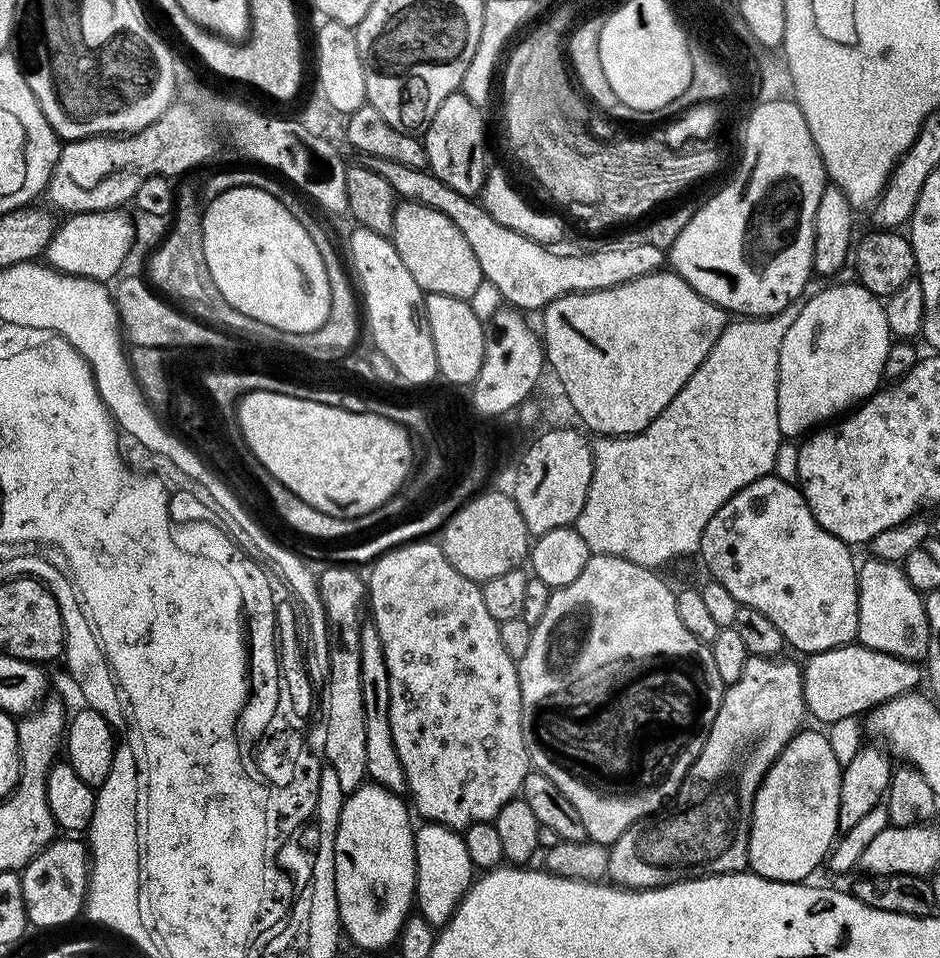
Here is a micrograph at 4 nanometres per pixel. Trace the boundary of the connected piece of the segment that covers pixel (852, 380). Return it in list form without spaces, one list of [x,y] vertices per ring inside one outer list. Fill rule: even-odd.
[[[851,283],[836,284],[833,288],[824,288],[821,292],[814,293],[812,297],[809,295],[804,300],[802,314],[798,314],[798,318],[794,318],[794,326],[790,326],[790,330],[786,330],[786,338],[782,338],[782,350],[778,354],[778,426],[780,427],[781,437],[796,438],[792,436],[800,435],[800,437],[803,437],[805,434],[811,433],[817,426],[855,409],[857,405],[874,395],[881,387],[884,380],[884,367],[886,366],[888,347],[894,343],[892,332],[887,326],[887,318],[884,313],[885,305],[882,303],[881,297],[876,296],[870,290],[866,290],[860,283]]]

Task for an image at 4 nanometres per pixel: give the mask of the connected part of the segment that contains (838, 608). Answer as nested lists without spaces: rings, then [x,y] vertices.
[[[775,475],[763,476],[758,478],[758,482],[750,482],[750,486],[746,486],[742,490],[738,490],[738,494],[734,494],[734,498],[730,498],[720,507],[718,514],[714,514],[714,518],[710,518],[710,522],[706,522],[706,530],[700,539],[699,555],[704,556],[704,564],[708,567],[708,576],[717,580],[722,586],[726,586],[727,592],[740,603],[741,608],[753,608],[758,610],[758,614],[766,614],[766,618],[770,618],[770,622],[774,622],[774,626],[778,626],[778,630],[782,630],[784,635],[784,643],[789,649],[797,648],[803,654],[811,654],[813,652],[825,652],[831,648],[841,648],[843,644],[850,644],[856,640],[856,631],[858,630],[858,560],[852,557],[853,549],[841,542],[834,534],[830,534],[823,526],[816,521],[814,514],[810,510],[810,506],[806,502],[803,492],[800,491],[796,484],[788,484]]]

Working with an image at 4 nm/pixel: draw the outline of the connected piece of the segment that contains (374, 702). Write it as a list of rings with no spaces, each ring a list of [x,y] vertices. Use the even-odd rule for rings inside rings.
[[[364,622],[359,625],[360,661],[362,662],[362,706],[366,709],[366,772],[367,779],[382,785],[386,790],[397,794],[407,793],[408,783],[398,762],[398,750],[394,750],[394,738],[390,734],[390,670],[386,670],[386,650],[382,650],[382,638],[378,638],[375,624]]]

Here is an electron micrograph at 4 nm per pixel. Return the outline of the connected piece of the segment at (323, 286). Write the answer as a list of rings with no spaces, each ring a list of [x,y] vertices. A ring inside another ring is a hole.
[[[230,188],[207,201],[202,222],[202,238],[206,250],[206,266],[222,290],[222,298],[242,314],[254,318],[280,332],[311,334],[319,332],[330,314],[330,286],[334,283],[314,238],[290,214],[277,196],[265,188]]]

